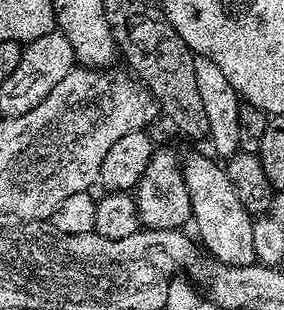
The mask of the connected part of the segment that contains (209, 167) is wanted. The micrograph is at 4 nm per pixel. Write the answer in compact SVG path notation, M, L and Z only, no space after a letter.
M191 154L188 158L182 159L183 179L185 188L189 188L189 204L191 205L191 222L199 233L198 241L203 241L202 249L206 251L215 261L226 266L253 266L256 265L255 253L253 252L253 216L241 204L233 184L229 184L229 176L222 165L219 166L214 157L206 158L203 154Z

